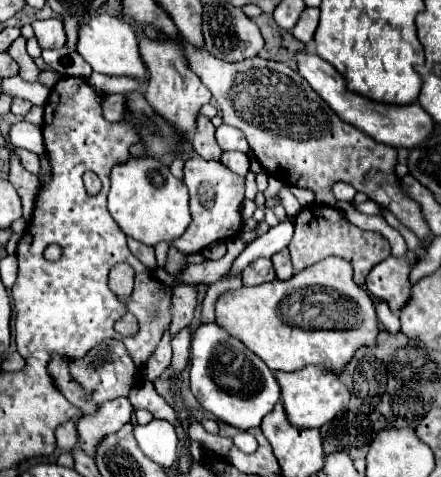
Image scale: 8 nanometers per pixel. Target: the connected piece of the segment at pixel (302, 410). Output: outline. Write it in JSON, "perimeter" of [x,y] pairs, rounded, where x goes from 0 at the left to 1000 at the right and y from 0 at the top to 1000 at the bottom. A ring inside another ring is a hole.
{"perimeter":[[[698,767],[671,780],[630,780],[626,792],[639,809],[639,843],[653,881],[676,897],[726,897],[776,868],[794,843],[789,809],[762,784],[753,784],[753,776],[735,776],[735,767]]]}

